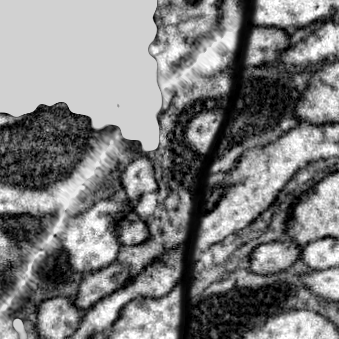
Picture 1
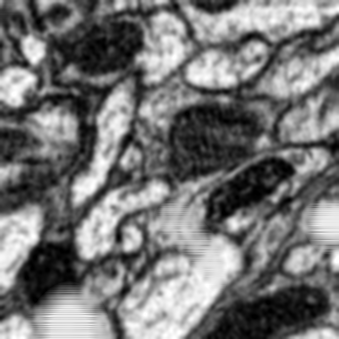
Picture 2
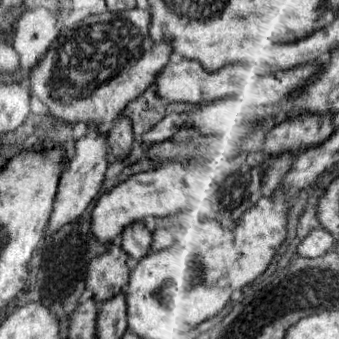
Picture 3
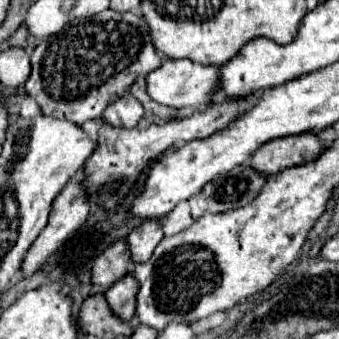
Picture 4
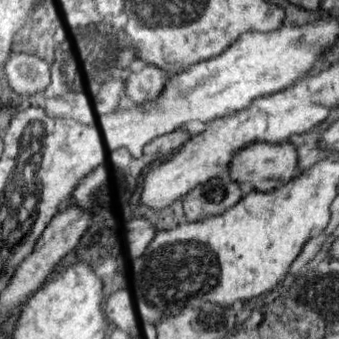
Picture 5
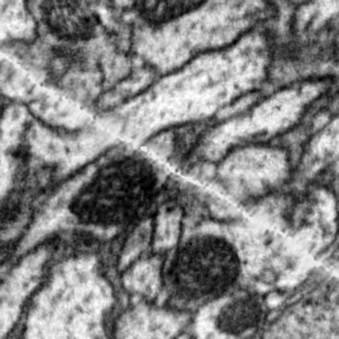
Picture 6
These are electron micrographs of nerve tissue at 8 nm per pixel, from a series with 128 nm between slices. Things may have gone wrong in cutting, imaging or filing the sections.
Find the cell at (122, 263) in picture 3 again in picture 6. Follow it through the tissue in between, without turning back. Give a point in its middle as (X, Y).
(140, 240)

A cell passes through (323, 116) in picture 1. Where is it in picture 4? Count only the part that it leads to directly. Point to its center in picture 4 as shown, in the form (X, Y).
(301, 149)

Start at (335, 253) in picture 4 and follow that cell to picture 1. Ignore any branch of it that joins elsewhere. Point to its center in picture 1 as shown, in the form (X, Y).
(277, 257)

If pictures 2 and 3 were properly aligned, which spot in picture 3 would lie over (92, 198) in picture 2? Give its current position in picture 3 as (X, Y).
(86, 198)

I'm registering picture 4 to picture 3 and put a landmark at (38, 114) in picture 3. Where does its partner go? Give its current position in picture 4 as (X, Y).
(40, 106)

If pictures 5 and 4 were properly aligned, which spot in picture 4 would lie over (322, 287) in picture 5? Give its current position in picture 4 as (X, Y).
(333, 285)

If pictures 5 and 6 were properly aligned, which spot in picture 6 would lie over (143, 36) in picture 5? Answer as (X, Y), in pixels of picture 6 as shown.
(157, 27)

